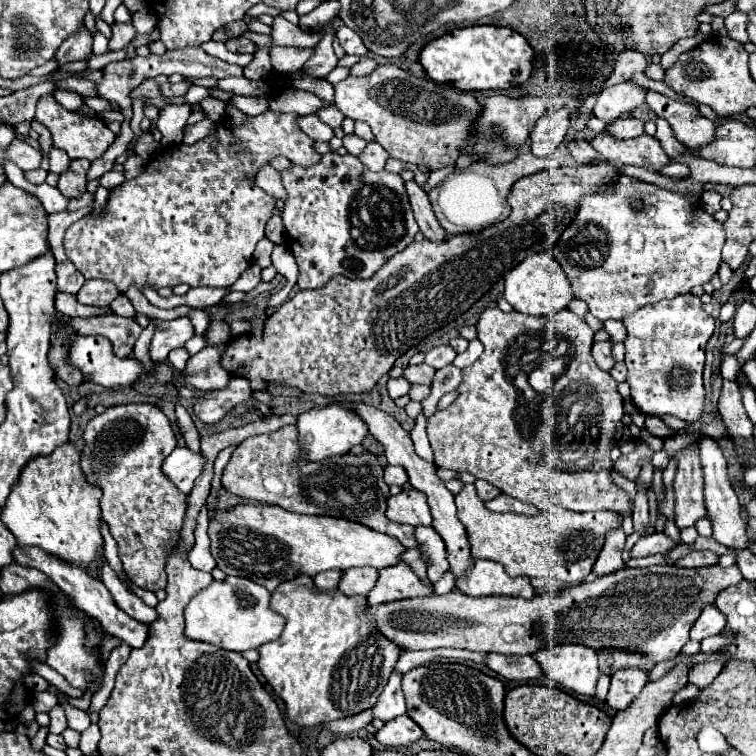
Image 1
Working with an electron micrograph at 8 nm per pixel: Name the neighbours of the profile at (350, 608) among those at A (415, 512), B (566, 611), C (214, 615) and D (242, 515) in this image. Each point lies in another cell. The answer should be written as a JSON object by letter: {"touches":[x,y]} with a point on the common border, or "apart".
{"A":"apart","B":{"touches":[380,630]},"C":{"touches":[278,615]},"D":{"touches":[293,578]}}

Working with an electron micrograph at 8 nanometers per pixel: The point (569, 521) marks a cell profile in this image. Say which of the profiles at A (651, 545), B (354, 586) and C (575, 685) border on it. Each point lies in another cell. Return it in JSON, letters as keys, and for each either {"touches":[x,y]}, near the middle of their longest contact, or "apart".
{"A":"apart","B":"apart","C":"apart"}

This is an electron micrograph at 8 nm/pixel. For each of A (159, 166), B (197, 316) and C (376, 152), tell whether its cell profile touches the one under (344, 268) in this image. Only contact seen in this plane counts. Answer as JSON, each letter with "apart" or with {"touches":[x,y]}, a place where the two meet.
{"A":{"touches":[309,165]},"B":"apart","C":{"touches":[367,167]}}

